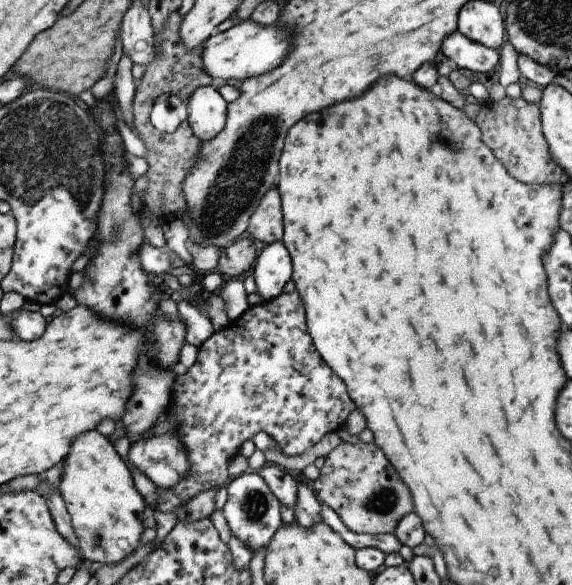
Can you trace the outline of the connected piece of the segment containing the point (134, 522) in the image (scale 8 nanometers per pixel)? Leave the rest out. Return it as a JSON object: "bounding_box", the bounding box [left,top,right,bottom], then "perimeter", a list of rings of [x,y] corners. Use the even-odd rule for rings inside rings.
{"bounding_box":[58,429,147,564],"perimeter":[[[96,429],[73,438],[62,461],[58,490],[70,513],[84,562],[118,564],[141,545],[139,538],[145,530],[141,516],[147,502],[135,489],[131,472],[115,450],[113,442]]]}

